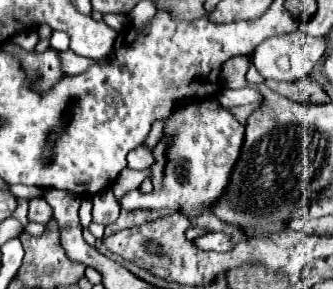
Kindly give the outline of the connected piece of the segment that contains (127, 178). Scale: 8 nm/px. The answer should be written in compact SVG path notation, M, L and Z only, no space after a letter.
M124 168L120 172L120 176L116 178L116 182L112 184L112 192L116 194L116 198L120 200L120 196L126 192L126 190L132 190L132 188L138 188L138 184L150 176L150 168L146 170L132 170L132 168Z

